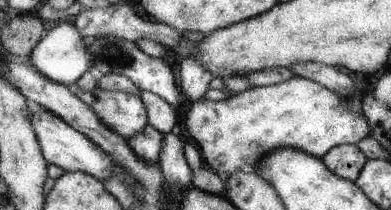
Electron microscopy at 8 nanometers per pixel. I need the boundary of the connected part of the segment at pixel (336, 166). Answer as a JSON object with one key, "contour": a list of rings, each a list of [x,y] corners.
{"contour":[[[339,145],[327,151],[322,159],[337,176],[355,182],[368,158],[355,145]]]}

